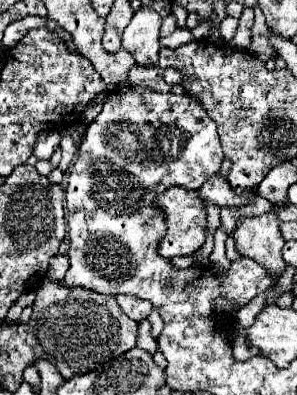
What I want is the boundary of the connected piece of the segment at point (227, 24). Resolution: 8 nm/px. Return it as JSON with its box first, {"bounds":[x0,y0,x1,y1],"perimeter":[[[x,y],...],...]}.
{"bounds":[219,16,237,42],"perimeter":[[[225,16],[221,22],[219,22],[219,32],[221,32],[221,38],[225,42],[229,42],[233,38],[237,30],[237,18],[231,18],[231,16]]]}

